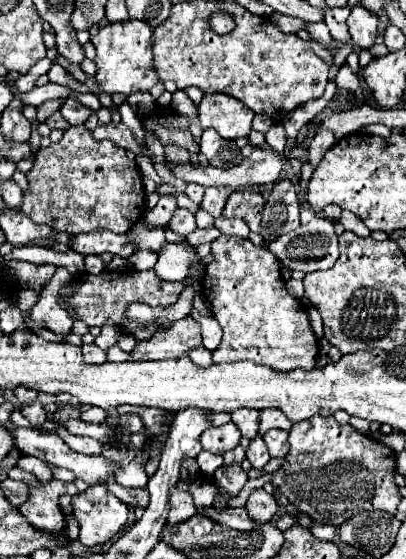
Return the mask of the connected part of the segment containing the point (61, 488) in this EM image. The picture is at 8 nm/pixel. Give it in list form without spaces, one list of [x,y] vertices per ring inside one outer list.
[[[52,479],[38,487],[28,485],[28,489],[30,497],[26,499],[26,505],[18,507],[26,521],[44,533],[62,533],[66,529],[66,517],[58,505],[58,497],[66,491],[76,491],[76,485]]]

